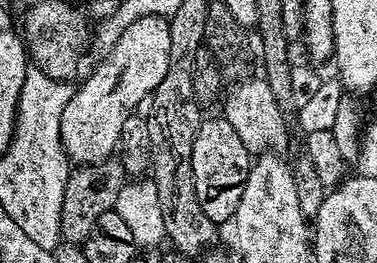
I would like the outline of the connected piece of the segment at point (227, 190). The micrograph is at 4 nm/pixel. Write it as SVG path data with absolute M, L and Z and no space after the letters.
M223 117L205 118L192 142L192 176L198 205L202 205L202 213L206 213L212 223L227 224L235 216L242 199L249 166L250 152L242 141L237 124Z

